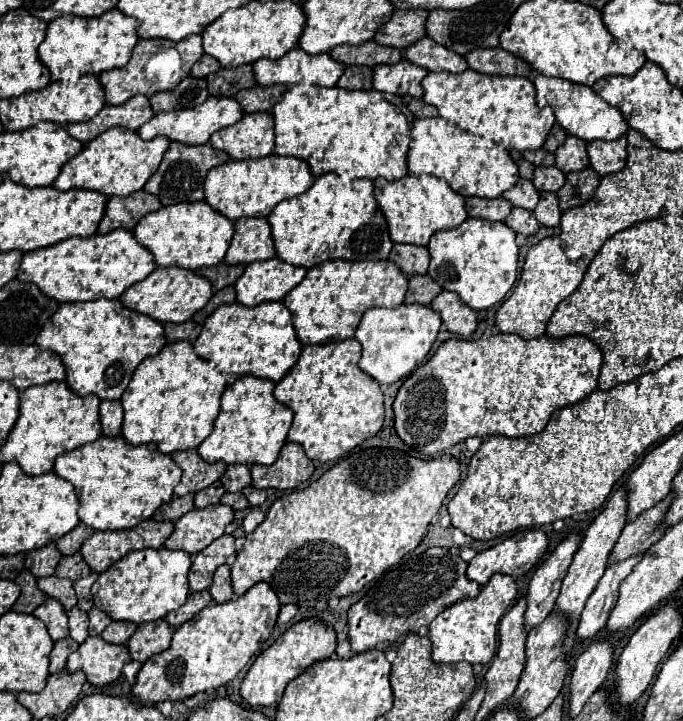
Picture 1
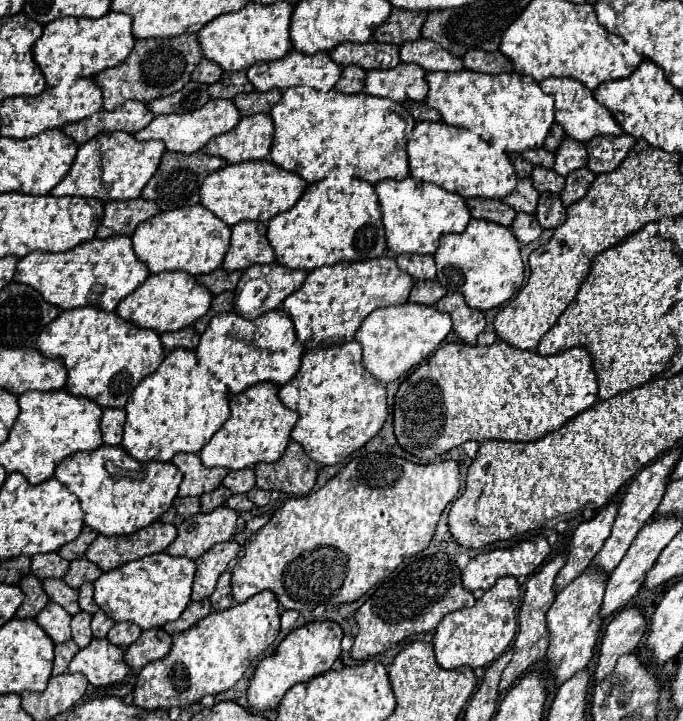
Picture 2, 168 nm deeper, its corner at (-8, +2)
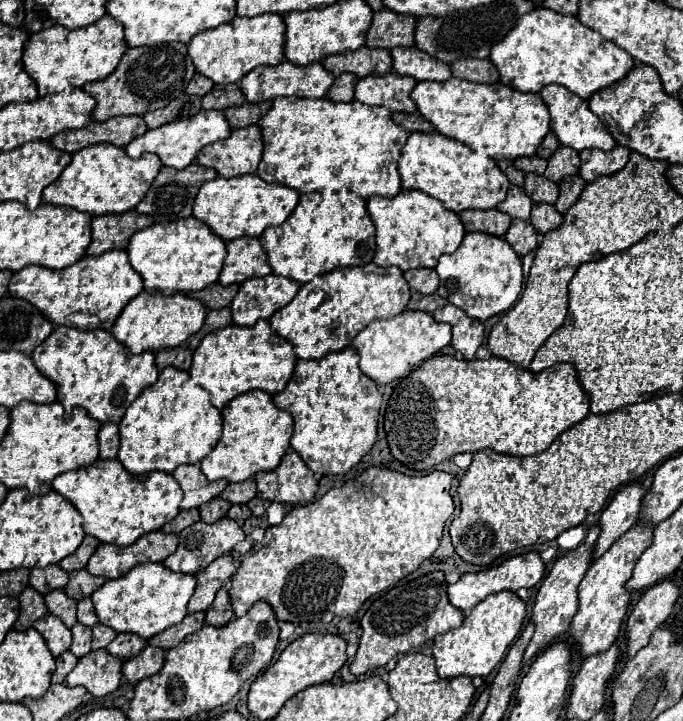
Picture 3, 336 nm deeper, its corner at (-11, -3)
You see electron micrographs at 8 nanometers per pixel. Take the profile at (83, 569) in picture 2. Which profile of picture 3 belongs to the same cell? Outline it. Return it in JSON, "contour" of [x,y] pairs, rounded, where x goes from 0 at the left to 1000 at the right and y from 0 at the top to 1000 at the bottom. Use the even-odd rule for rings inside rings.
{"contour":[[[117,789],[117,792],[105,792],[102,795],[102,806],[100,811],[94,814],[94,822],[111,834],[123,831],[123,828],[132,828],[135,820],[141,820],[155,803],[152,800],[138,800],[132,798],[126,789]]]}

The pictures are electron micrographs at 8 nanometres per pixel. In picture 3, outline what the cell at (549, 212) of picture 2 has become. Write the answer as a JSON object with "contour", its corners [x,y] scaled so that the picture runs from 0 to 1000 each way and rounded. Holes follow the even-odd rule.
{"contour":[[[782,282],[779,284],[779,298],[776,298],[776,309],[782,312],[782,318],[788,323],[802,323],[808,318],[814,318],[823,309],[823,298],[811,290],[811,284],[802,282]]]}

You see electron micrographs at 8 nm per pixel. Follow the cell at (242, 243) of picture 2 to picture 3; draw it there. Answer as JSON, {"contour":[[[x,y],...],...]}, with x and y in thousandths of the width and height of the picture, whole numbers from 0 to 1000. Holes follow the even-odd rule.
{"contour":[[[346,331],[331,337],[331,359],[325,379],[319,384],[319,393],[325,395],[340,395],[340,393],[354,393],[369,384],[389,384],[395,376],[395,368],[389,362],[387,345],[378,331]]]}

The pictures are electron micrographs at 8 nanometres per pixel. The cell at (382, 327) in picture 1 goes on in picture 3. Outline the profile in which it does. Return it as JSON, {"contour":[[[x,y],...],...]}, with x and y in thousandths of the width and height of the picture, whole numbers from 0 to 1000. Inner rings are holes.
{"contour":[[[589,431],[574,442],[556,442],[536,451],[518,470],[515,481],[527,492],[527,512],[553,534],[565,534],[606,515],[615,503],[638,492],[659,476],[662,459],[656,448],[635,445],[633,437],[615,431]]]}

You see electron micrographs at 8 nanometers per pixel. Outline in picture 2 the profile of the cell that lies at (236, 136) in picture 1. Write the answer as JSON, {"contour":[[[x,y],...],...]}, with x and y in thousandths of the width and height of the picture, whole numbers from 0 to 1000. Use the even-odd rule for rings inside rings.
{"contour":[[[394,158],[356,161],[350,172],[312,191],[300,211],[309,216],[324,216],[338,227],[359,222],[385,222],[394,216],[400,200],[400,166]]]}

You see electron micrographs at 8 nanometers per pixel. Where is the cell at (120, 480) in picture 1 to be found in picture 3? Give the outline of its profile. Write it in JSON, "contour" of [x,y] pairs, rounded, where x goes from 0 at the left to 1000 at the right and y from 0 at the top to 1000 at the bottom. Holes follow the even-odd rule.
{"contour":[[[149,637],[114,653],[91,656],[79,664],[76,675],[114,706],[120,714],[120,731],[129,742],[167,756],[193,756],[208,742],[231,736],[261,714],[266,695],[266,678],[252,659],[234,653],[193,659],[176,639]]]}

